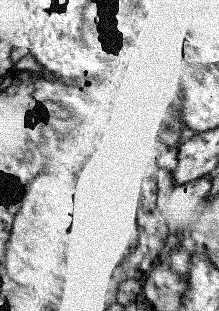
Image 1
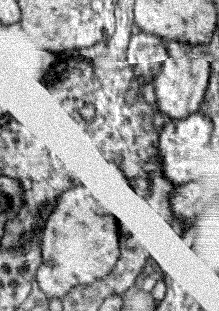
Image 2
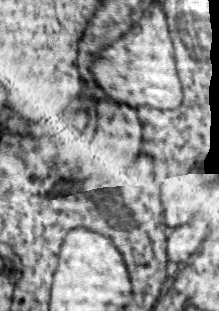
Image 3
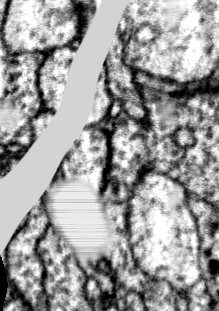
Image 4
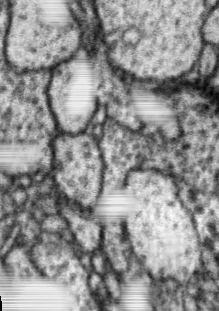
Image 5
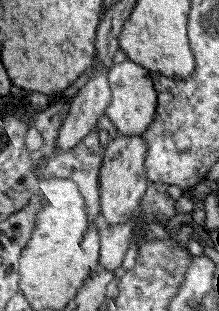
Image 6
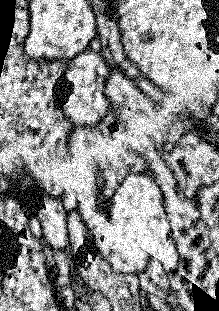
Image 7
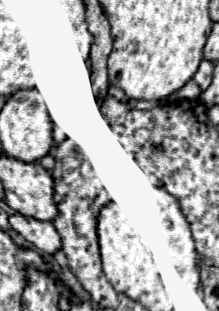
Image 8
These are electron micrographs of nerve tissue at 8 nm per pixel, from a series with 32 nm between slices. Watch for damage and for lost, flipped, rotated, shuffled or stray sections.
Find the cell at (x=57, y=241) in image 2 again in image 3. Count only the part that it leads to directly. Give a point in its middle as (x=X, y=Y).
(x=89, y=284)

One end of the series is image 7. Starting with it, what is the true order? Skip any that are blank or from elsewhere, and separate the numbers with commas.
7, 6, 5, 4, 2, 8, 1, 3

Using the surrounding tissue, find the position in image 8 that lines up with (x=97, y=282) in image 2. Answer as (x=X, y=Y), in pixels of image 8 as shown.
(x=123, y=297)

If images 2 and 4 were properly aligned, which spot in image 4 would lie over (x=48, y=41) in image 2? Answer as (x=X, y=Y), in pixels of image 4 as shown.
(x=200, y=68)

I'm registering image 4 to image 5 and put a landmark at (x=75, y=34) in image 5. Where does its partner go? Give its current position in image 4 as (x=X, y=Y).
(x=71, y=23)

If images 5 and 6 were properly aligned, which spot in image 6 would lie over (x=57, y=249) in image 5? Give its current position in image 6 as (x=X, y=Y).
(x=152, y=259)

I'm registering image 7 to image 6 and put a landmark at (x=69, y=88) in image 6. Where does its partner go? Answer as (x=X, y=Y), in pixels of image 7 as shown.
(x=149, y=82)

